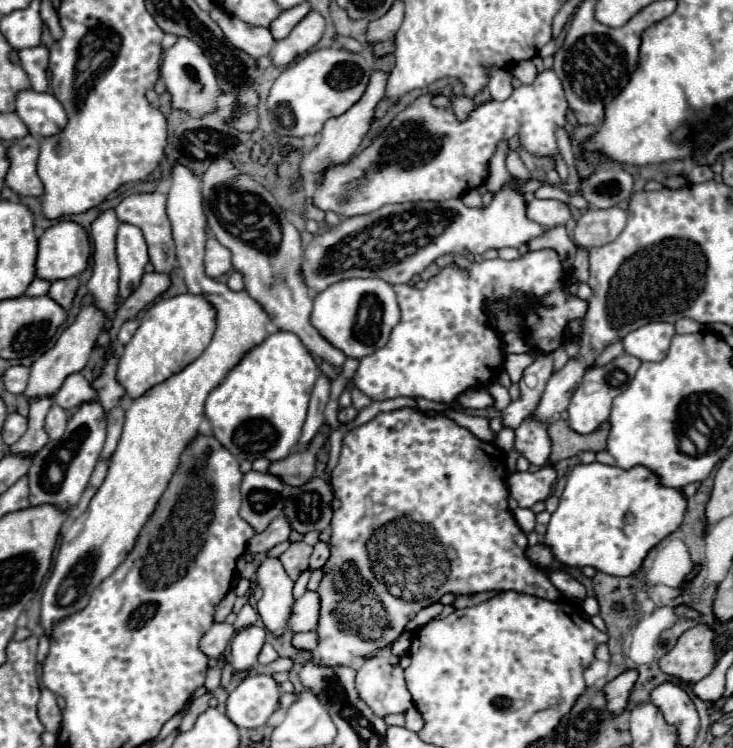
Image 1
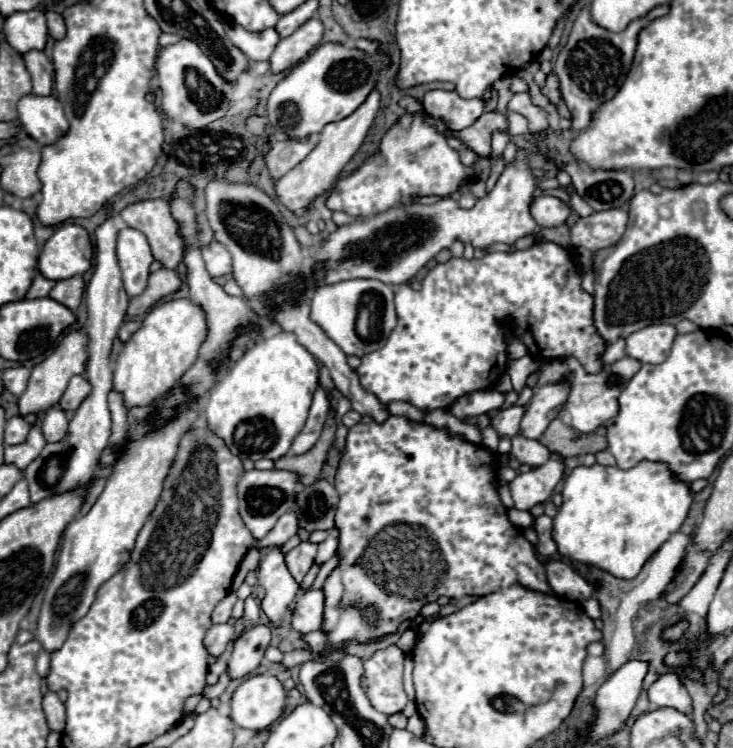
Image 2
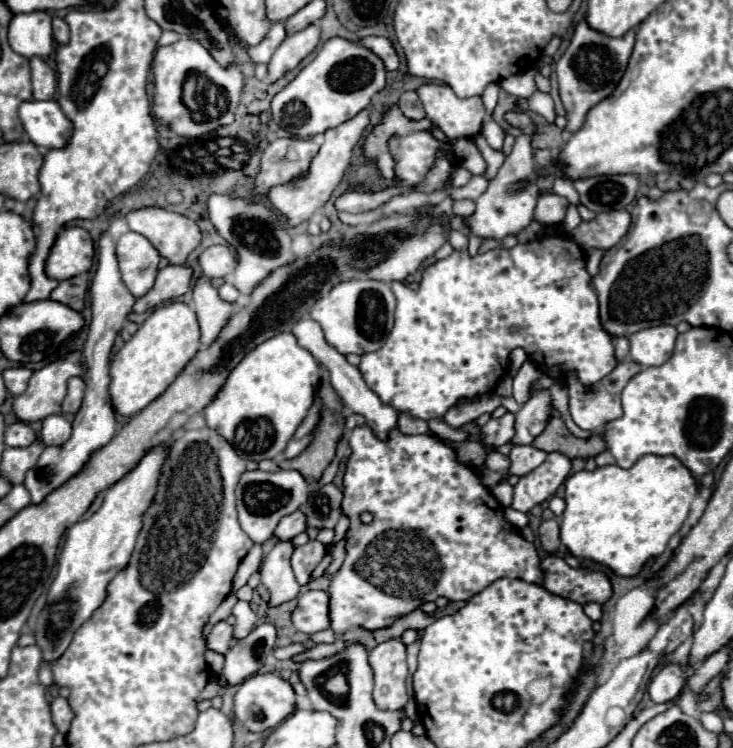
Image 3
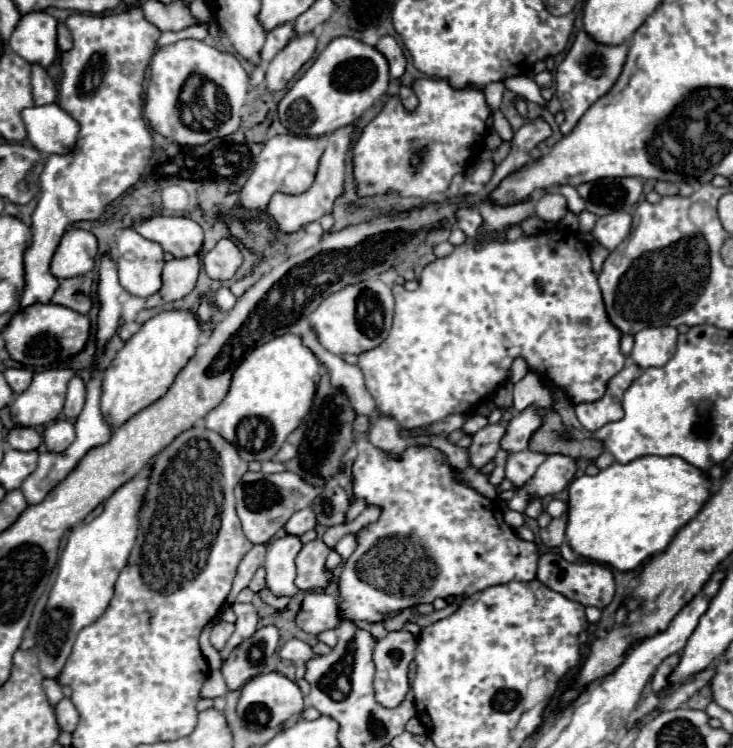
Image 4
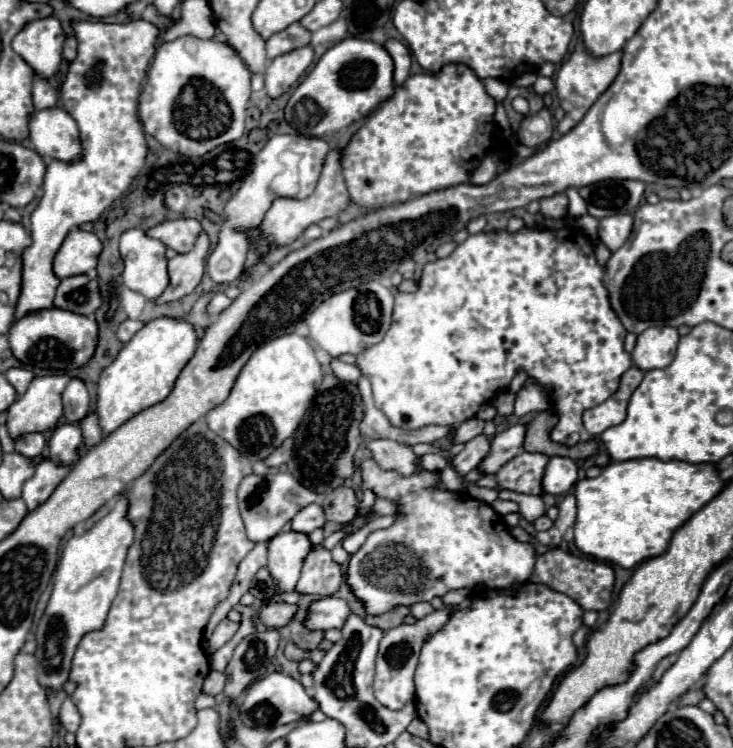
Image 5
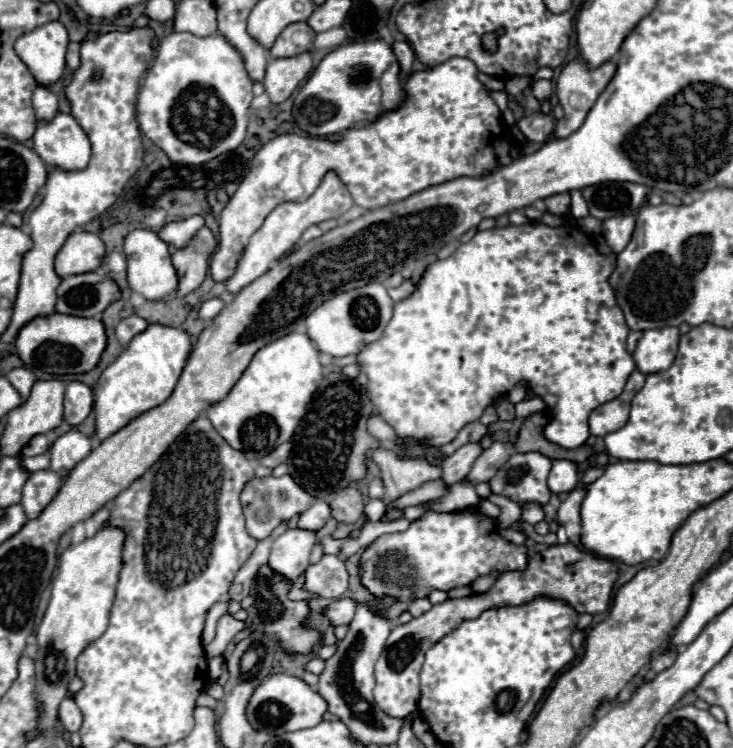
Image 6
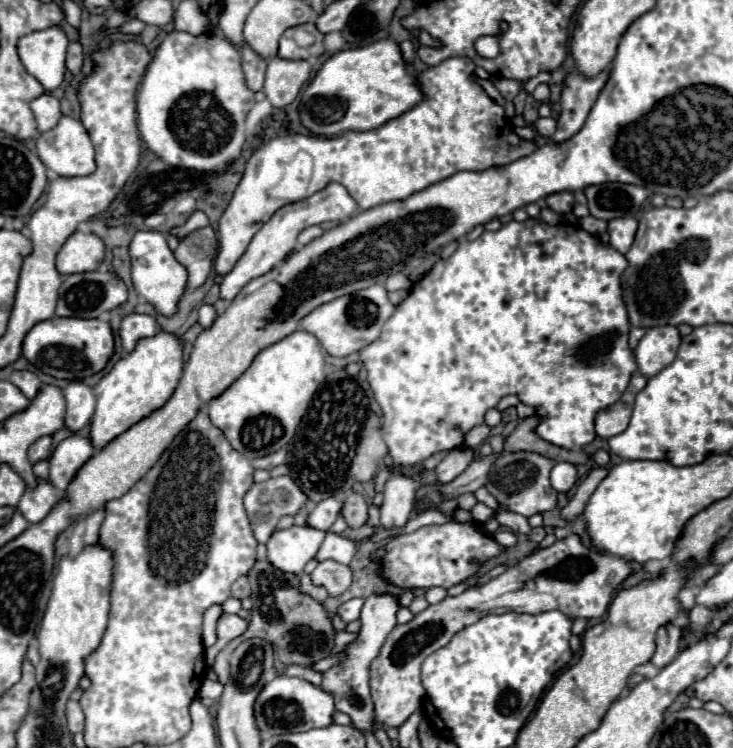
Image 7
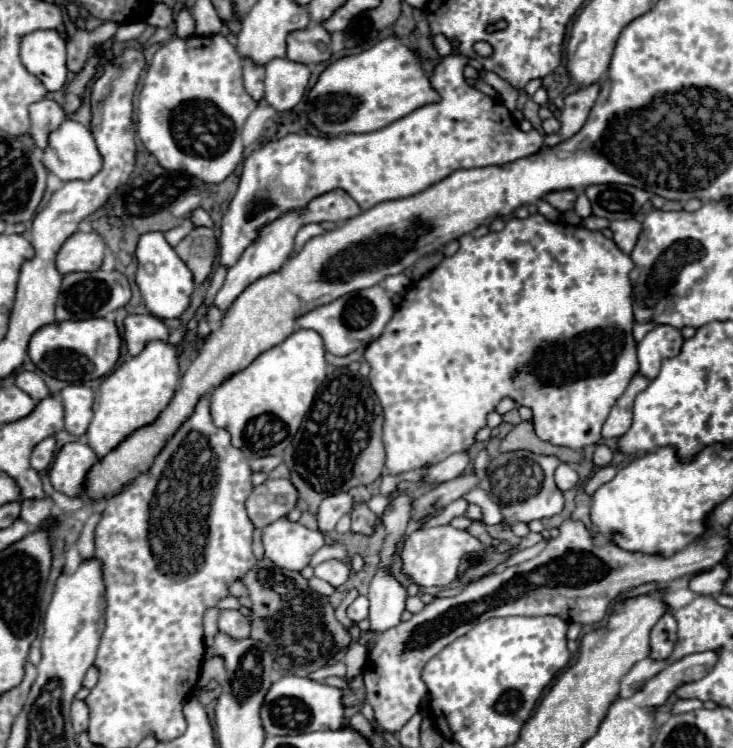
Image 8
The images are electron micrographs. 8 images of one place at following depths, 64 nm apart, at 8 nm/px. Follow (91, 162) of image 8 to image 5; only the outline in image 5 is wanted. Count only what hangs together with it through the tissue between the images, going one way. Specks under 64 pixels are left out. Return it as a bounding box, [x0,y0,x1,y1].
[30,108,80,160]

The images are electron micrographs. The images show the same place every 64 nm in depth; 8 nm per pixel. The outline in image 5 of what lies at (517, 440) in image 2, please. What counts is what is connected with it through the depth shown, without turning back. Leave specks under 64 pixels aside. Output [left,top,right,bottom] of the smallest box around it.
[496,452,550,496]

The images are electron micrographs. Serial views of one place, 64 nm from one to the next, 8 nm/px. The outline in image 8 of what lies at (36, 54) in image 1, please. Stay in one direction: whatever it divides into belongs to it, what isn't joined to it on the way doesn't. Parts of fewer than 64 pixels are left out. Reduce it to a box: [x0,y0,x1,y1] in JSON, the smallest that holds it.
[30,100,66,152]

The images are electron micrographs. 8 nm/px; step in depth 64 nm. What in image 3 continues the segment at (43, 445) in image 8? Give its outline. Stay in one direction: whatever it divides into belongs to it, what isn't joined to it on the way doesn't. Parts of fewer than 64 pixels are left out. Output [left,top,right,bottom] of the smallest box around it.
[6,422,38,448]

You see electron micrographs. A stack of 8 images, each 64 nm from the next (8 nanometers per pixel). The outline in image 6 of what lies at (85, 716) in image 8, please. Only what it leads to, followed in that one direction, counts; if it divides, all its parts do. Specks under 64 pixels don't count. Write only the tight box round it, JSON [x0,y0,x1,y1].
[60,698,82,732]

